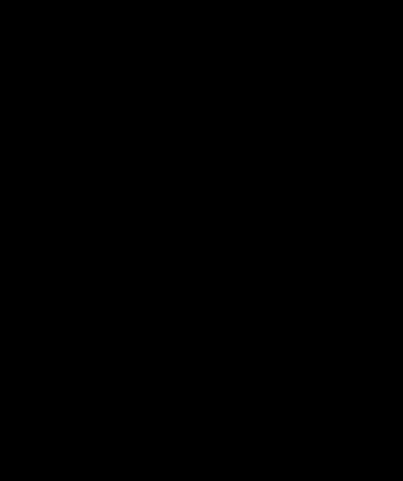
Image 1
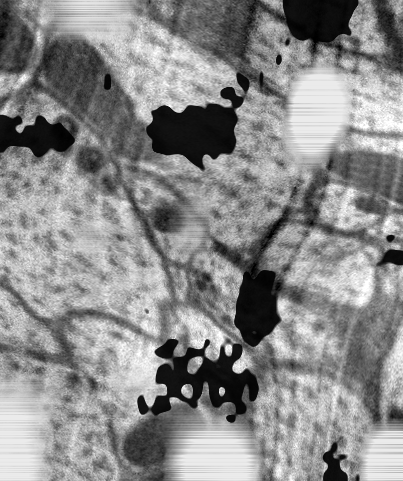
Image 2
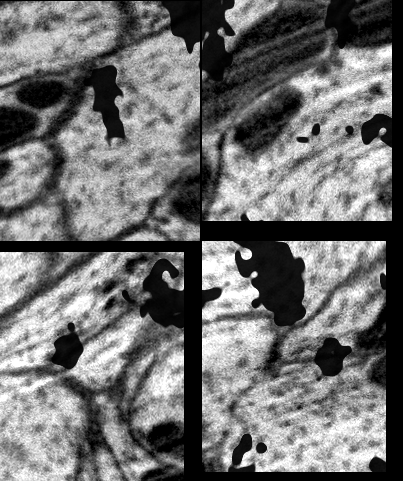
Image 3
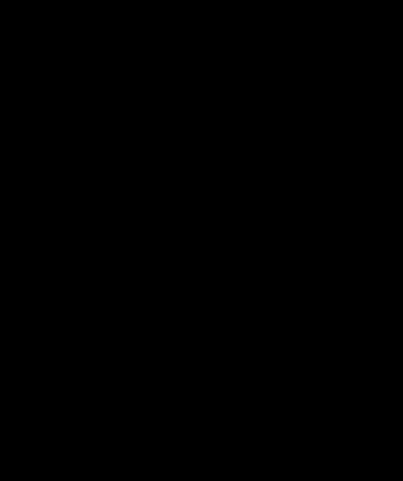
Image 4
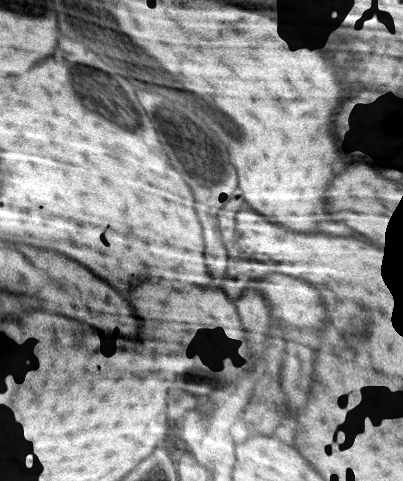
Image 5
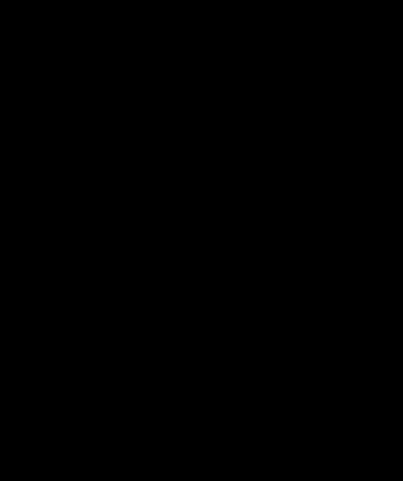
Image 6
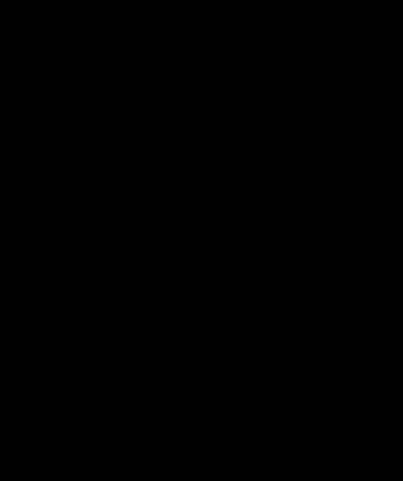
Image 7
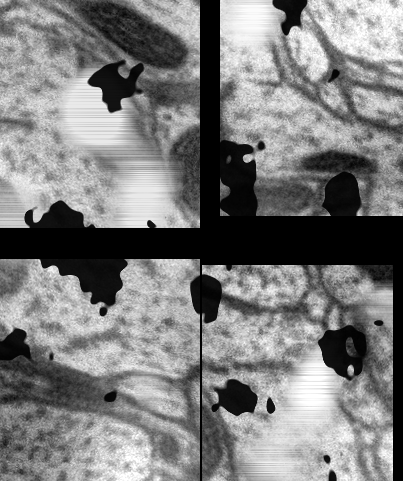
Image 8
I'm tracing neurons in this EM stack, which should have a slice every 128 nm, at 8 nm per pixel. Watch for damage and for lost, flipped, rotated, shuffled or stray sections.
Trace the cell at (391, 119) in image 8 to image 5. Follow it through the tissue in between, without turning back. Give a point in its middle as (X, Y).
(293, 300)

